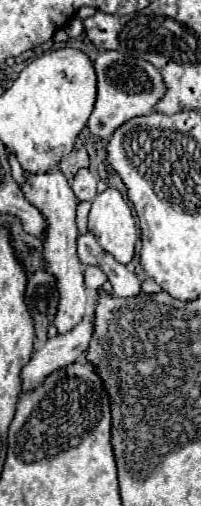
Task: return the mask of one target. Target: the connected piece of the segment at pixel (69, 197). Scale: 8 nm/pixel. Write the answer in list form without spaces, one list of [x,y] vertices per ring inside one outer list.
[[[50,169],[46,173],[24,173],[26,181],[22,183],[22,191],[26,199],[36,205],[42,215],[48,221],[48,229],[44,233],[44,259],[48,263],[48,271],[58,279],[58,291],[60,291],[60,303],[58,313],[54,319],[54,325],[58,327],[58,333],[70,331],[80,319],[84,317],[86,307],[86,285],[84,285],[84,271],[80,267],[80,259],[76,255],[76,195],[70,189],[64,173],[60,169]]]

